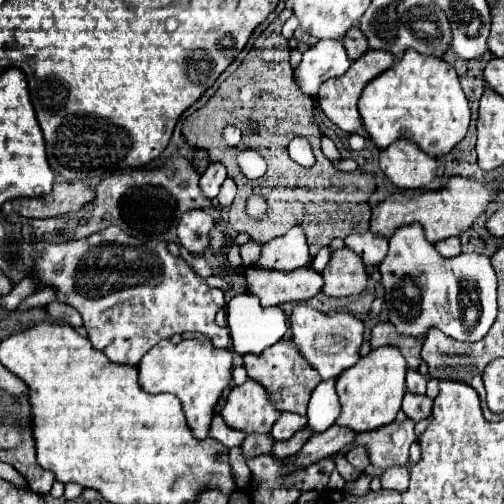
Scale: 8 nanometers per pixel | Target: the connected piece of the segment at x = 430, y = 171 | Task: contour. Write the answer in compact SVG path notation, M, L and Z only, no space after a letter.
M399 139L383 149L379 163L397 189L425 189L437 171L437 161L407 139Z

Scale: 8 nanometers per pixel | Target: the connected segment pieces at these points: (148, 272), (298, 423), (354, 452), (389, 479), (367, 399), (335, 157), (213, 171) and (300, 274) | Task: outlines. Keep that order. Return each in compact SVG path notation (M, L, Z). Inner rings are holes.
M105 227L79 241L47 245L35 257L31 277L39 285L55 289L57 301L67 303L81 313L89 341L95 349L103 351L113 363L137 365L153 345L163 339L171 339L173 335L183 335L187 331L207 335L213 345L221 349L227 349L231 345L229 329L219 327L215 323L217 311L225 307L223 291L203 283L203 279L195 271L191 271L181 257L173 257L167 251L165 241L141 241L123 233L119 227Z
M281 413L279 421L273 425L273 431L271 435L277 439L277 441L287 441L291 439L297 431L305 429L307 427L307 417L301 417L297 413Z
M353 447L347 453L347 461L357 469L367 469L369 467L369 457L367 457L367 451L363 447Z
M389 467L381 475L383 489L405 491L409 487L409 469L407 467Z
M395 347L373 349L367 357L361 357L357 365L345 369L337 379L337 395L341 401L341 415L335 421L339 427L347 427L355 433L373 431L395 421L405 395L407 365L401 351Z
M324 137L321 142L321 149L324 155L331 161L331 163L337 163L342 159L340 152L336 148L334 142L332 140L328 140L328 137Z
M211 163L207 167L207 171L201 175L201 181L199 181L199 187L203 191L203 197L209 199L209 201L213 201L217 197L219 189L221 189L225 177L227 177L225 167L221 163Z
M249 267L245 273L247 291L261 299L261 305L281 305L281 303L301 303L317 295L323 287L323 277L311 267L301 267L295 271L269 271Z

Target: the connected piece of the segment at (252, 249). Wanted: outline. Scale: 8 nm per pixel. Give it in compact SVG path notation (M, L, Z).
M247 241L239 247L241 253L241 265L253 265L259 259L259 251L261 251L261 243L255 241Z

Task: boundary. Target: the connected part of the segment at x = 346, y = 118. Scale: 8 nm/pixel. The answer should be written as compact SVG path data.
M367 51L363 57L359 57L357 61L353 61L353 65L349 67L349 71L343 77L337 79L329 79L321 85L319 93L317 93L317 101L321 111L343 131L357 131L361 127L361 115L357 111L357 101L361 91L365 89L365 85L375 79L377 75L383 73L383 69L389 69L395 63L395 57L389 51Z

